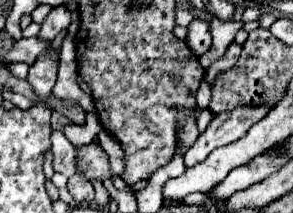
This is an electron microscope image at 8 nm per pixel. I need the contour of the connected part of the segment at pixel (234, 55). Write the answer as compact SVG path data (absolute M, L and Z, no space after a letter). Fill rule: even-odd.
M231 42L229 48L227 48L227 52L207 68L207 78L209 78L209 82L215 80L215 74L219 74L219 72L223 72L223 70L229 70L231 66L235 66L235 62L239 60L239 54L241 54L241 44Z

